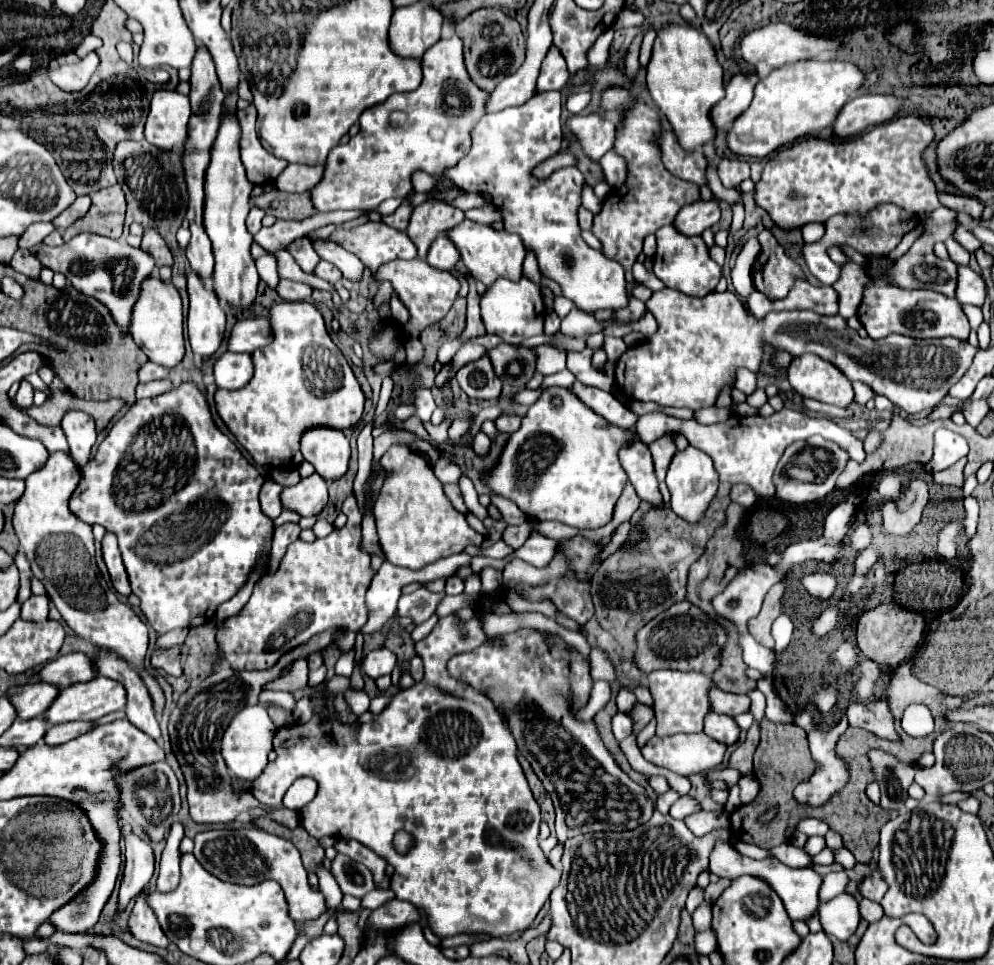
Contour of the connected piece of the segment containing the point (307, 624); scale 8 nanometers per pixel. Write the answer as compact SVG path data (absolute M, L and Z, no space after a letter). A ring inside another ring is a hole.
M354 495L344 501L341 510L348 518L344 529L336 531L336 535L316 539L314 543L304 543L300 539L292 543L278 571L274 575L264 575L256 583L244 609L228 617L218 629L216 641L232 669L270 669L286 651L306 643L324 629L338 627L358 631L364 627L364 621L368 621L366 591L376 573L370 567L370 555L360 543L362 515Z

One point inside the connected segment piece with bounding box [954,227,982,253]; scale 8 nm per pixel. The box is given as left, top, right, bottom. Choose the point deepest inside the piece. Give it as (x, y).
(963, 236)

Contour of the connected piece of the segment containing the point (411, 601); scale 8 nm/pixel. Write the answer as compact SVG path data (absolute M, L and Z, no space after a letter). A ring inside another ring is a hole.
M420 587L418 591L404 595L398 601L398 615L400 617L412 617L416 625L424 623L434 615L436 605L440 603L442 597L444 597L444 593L436 595L436 593L430 593L428 589L424 589L424 587Z

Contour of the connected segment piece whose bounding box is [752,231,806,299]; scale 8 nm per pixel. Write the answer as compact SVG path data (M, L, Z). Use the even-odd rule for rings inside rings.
M770 231L758 233L760 255L754 263L754 287L768 299L782 299L796 279L806 279L802 267L790 259Z

